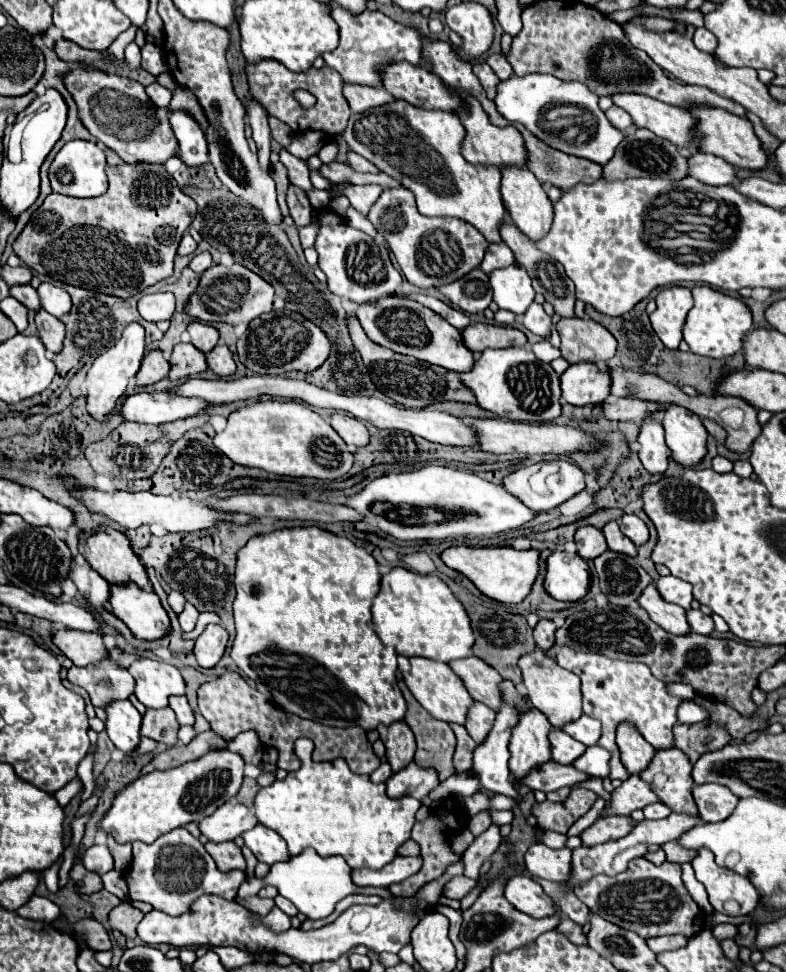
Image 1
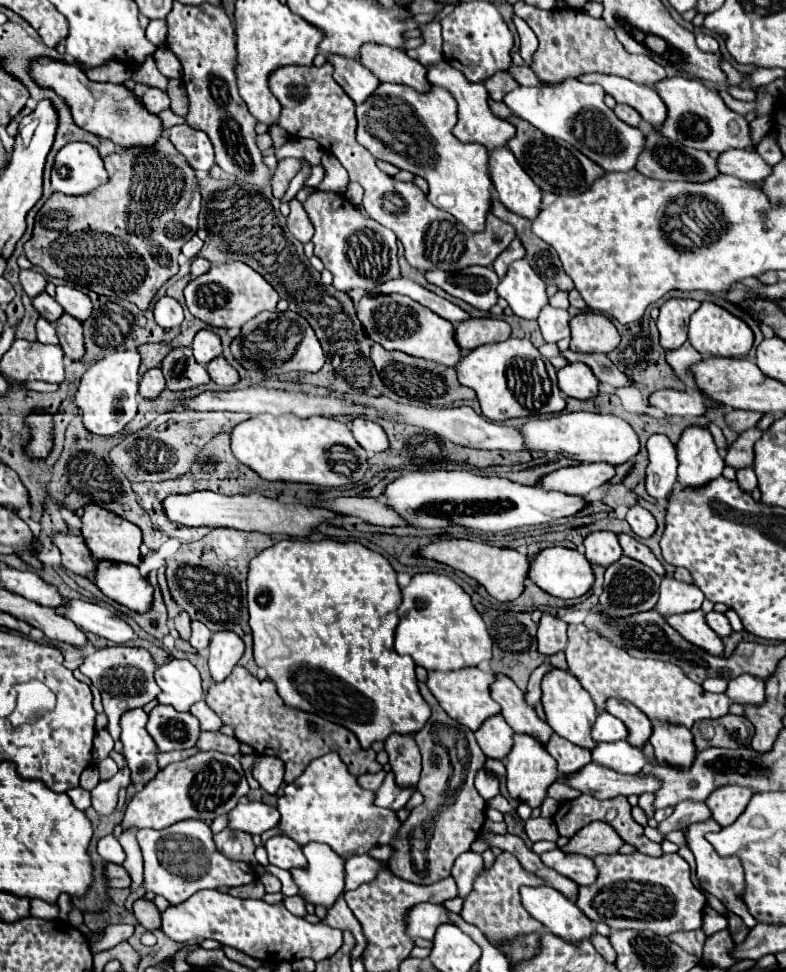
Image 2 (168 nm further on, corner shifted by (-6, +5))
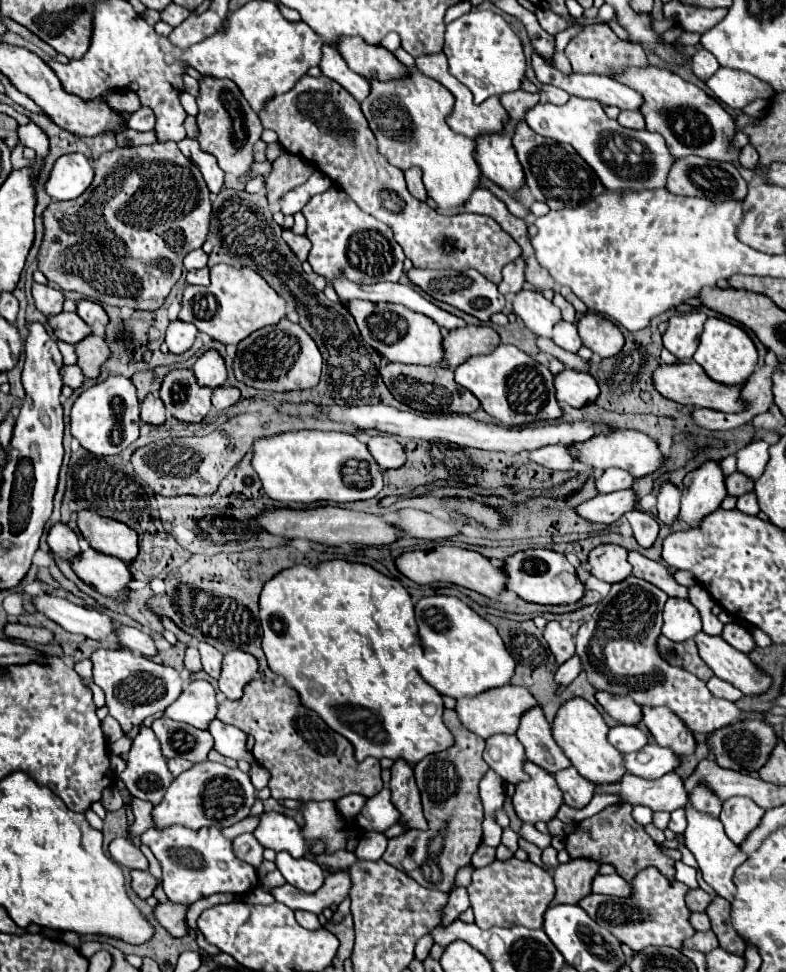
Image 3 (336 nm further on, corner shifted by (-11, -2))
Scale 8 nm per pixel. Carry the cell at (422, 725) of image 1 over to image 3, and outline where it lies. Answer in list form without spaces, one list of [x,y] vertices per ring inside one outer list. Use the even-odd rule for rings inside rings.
[[[445,709],[443,721],[455,735],[455,745],[451,749],[425,757],[413,767],[429,829],[405,831],[403,835],[389,839],[387,851],[383,853],[383,859],[401,871],[405,871],[403,859],[413,859],[415,865],[407,871],[407,875],[413,877],[419,885],[437,891],[449,891],[453,887],[457,871],[469,865],[471,855],[481,843],[483,805],[479,799],[479,781],[489,771],[489,765],[483,761],[485,739],[467,731],[467,727],[461,725],[457,713],[451,709]]]

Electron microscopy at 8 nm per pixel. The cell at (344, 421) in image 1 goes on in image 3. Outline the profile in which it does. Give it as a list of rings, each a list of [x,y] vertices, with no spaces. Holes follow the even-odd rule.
[[[391,435],[371,437],[367,447],[381,469],[399,469],[405,465],[405,451],[401,443]]]

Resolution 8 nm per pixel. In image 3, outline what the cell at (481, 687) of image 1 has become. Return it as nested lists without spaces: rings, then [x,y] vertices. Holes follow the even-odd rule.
[[[533,707],[531,711],[523,715],[519,731],[517,731],[517,739],[525,747],[527,761],[537,763],[541,769],[547,769],[551,775],[555,775],[561,769],[571,767],[571,761],[555,743],[551,735],[551,725],[547,723],[539,707]]]

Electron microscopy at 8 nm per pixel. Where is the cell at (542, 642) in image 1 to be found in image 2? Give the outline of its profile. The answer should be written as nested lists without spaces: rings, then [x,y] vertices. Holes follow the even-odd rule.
[[[544,614],[538,622],[538,650],[546,656],[566,648],[566,622]]]

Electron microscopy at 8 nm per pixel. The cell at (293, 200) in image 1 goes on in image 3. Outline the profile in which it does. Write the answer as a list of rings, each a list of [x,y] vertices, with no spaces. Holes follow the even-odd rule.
[[[291,229],[289,231],[283,231],[283,241],[291,247],[291,251],[297,255],[299,261],[305,261],[307,255],[309,255],[309,249],[311,249],[311,241],[305,237],[305,235],[295,235]]]

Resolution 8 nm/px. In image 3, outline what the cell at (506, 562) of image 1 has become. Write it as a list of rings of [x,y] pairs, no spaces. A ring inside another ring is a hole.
[[[441,545],[441,547],[435,547],[431,551],[403,553],[395,559],[395,567],[399,569],[399,573],[409,577],[417,585],[453,583],[453,585],[477,591],[477,593],[481,593],[485,597],[491,597],[491,599],[495,599],[505,587],[505,573],[501,571],[501,567],[491,565],[491,561],[487,557],[483,557],[475,551],[467,551],[467,549],[461,549],[461,547],[453,547],[453,545]]]

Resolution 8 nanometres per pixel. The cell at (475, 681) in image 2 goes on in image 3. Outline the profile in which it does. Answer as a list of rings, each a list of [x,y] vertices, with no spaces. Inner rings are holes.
[[[507,685],[507,687],[499,687],[499,689],[489,689],[483,695],[471,697],[471,699],[459,699],[457,701],[457,715],[461,719],[461,723],[473,731],[475,735],[487,739],[495,733],[505,733],[505,735],[515,735],[519,729],[519,721],[521,717],[531,709],[531,707],[539,707],[537,699],[533,699],[531,691],[527,691],[525,687],[515,687],[515,685]]]

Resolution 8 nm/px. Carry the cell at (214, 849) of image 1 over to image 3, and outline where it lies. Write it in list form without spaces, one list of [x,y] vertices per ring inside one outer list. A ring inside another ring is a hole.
[[[243,833],[237,839],[233,839],[233,849],[235,849],[235,853],[237,853],[239,859],[251,863],[253,867],[259,867],[261,861],[263,861],[265,847],[257,843],[257,839],[255,839],[253,833]]]

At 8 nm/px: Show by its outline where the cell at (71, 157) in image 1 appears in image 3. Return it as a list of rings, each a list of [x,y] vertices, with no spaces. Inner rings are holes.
[[[69,153],[55,161],[45,181],[45,191],[53,201],[77,199],[93,181],[91,161],[81,153]]]

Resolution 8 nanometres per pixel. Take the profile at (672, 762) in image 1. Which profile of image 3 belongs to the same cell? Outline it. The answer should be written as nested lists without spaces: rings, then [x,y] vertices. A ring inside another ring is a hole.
[[[643,707],[643,723],[663,747],[689,755],[695,751],[695,739],[687,725],[669,707]]]

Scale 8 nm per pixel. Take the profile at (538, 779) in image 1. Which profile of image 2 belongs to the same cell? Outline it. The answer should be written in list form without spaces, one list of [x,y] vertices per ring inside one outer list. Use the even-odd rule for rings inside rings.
[[[594,762],[586,764],[582,772],[574,772],[574,776],[560,776],[558,782],[564,782],[580,792],[592,794],[594,798],[614,798],[620,794],[638,796],[642,792],[654,792],[658,788],[658,780],[652,776],[626,776]]]

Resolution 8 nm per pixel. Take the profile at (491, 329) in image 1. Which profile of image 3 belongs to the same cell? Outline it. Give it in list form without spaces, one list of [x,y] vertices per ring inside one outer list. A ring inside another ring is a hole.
[[[489,325],[479,327],[463,327],[453,329],[443,339],[443,351],[445,351],[445,365],[449,369],[455,369],[463,361],[467,361],[471,355],[489,353],[499,345],[499,335]]]

